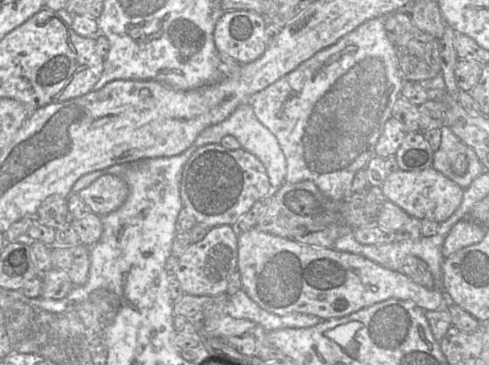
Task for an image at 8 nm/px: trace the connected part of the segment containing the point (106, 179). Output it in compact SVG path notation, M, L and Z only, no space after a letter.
M104 174L78 192L90 210L101 217L120 208L128 194L125 180L114 174Z

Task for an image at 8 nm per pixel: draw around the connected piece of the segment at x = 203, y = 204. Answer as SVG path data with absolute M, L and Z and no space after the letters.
M220 143L198 148L186 162L180 182L183 207L206 228L219 225L236 225L240 216L253 204L269 196L272 186L263 163L243 148L230 150Z

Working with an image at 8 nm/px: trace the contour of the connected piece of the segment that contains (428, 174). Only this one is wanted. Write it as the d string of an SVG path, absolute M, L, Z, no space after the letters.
M432 167L420 171L390 171L381 185L386 199L404 210L410 217L442 223L458 209L463 189Z

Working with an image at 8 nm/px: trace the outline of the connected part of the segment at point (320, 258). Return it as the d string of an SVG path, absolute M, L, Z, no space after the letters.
M257 227L238 234L237 271L241 277L242 290L260 307L277 315L300 313L328 320L347 316L388 299L412 301L425 311L444 310L446 307L446 298L440 289L426 288L408 276L385 268L361 255L334 248L316 248L266 233Z

